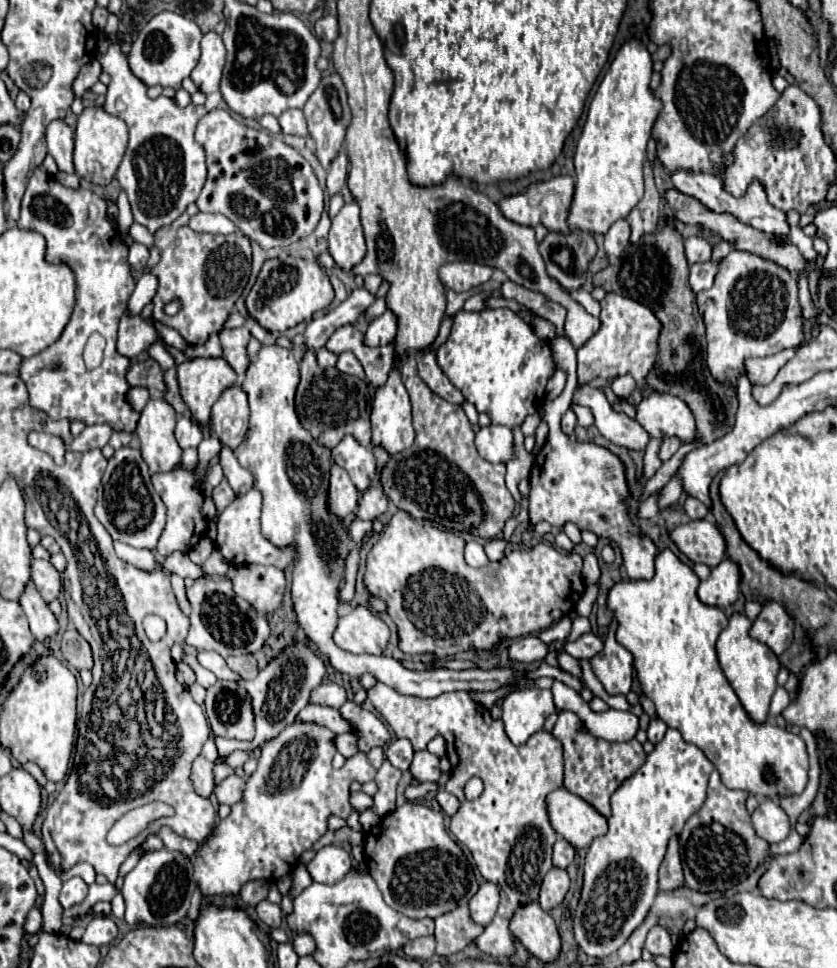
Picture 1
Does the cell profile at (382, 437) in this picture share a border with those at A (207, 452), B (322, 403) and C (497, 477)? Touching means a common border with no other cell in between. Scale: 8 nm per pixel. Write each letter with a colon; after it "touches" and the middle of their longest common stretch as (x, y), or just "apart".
A: apart
B: touches (370, 423)
C: touches (410, 412)

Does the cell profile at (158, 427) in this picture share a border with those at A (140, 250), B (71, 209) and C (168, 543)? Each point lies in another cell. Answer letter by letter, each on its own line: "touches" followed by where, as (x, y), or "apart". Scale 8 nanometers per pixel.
A: apart
B: touches (137, 422)
C: touches (163, 471)

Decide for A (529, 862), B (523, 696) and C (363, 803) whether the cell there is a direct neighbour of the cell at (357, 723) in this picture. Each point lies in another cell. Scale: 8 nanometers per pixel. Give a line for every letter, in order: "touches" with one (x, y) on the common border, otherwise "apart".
A: touches (385, 722)
B: apart
C: apart

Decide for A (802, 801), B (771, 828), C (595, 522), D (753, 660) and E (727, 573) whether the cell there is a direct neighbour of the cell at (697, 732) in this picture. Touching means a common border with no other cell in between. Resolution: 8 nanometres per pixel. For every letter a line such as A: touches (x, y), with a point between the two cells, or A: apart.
A: touches (808, 771)
B: touches (769, 799)
C: touches (645, 579)
D: touches (727, 678)
E: touches (706, 603)

